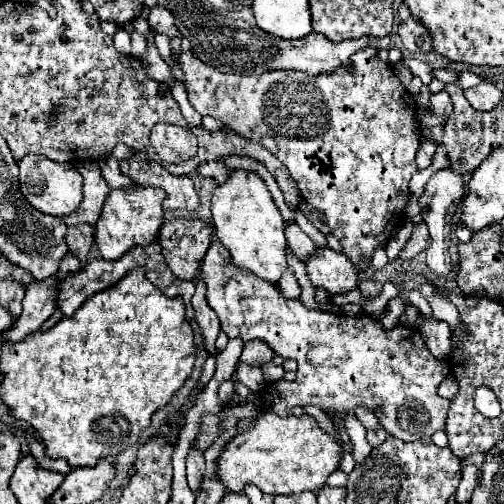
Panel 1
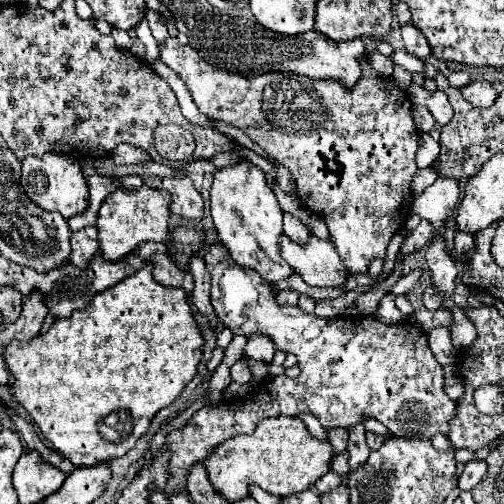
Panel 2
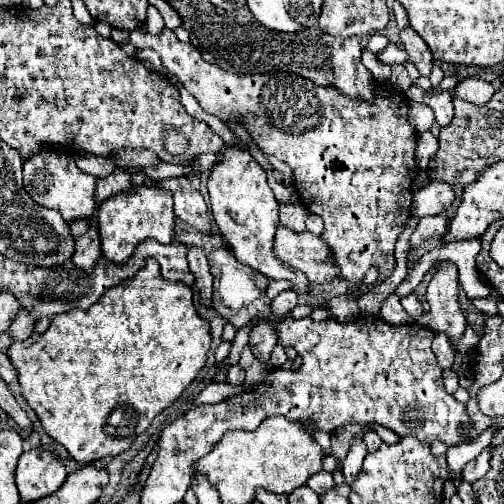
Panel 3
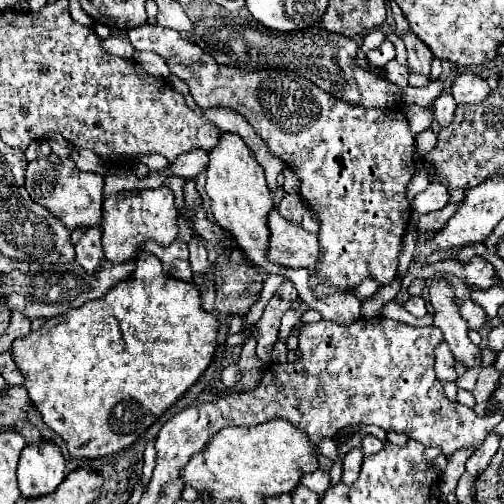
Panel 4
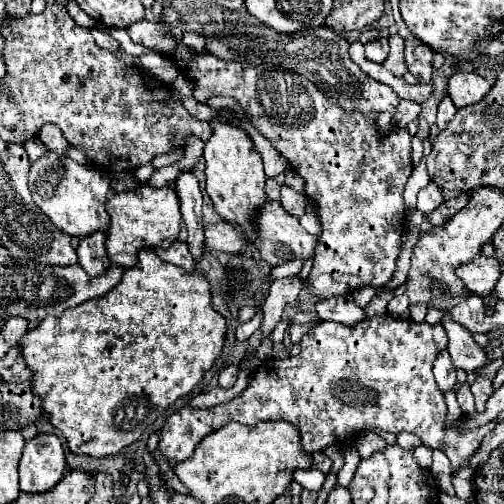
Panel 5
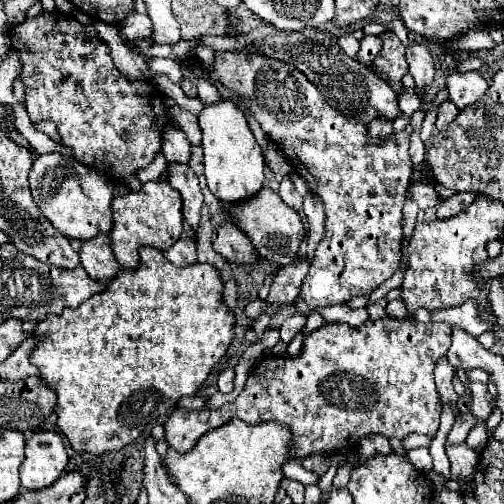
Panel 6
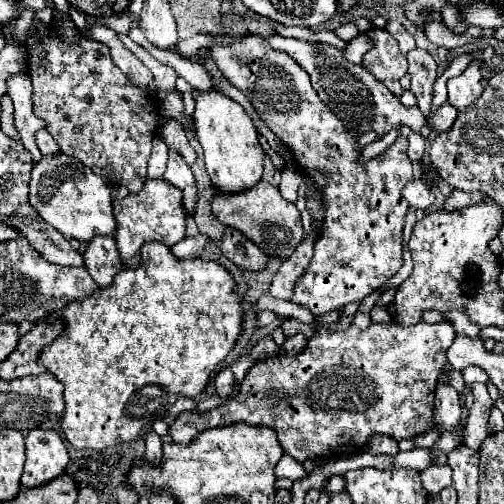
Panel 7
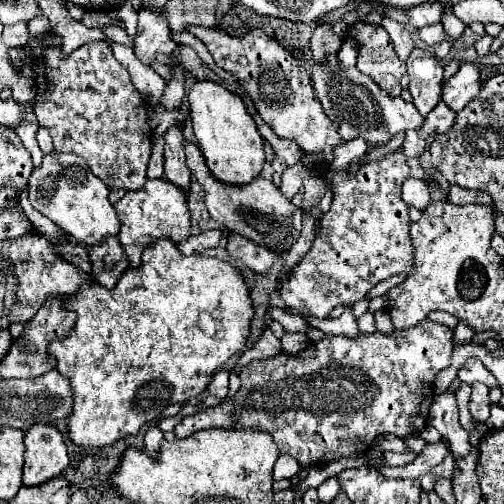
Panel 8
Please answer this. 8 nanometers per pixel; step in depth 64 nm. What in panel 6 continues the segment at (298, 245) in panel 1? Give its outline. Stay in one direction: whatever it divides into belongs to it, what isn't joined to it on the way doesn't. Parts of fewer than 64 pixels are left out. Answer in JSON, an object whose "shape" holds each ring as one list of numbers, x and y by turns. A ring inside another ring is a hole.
{"shape":[[286,176,286,178,282,180,278,194,280,194,280,198,282,198,292,210,296,210,296,212,302,210,302,196,298,196,298,192,294,190,294,184,292,184,290,176]]}

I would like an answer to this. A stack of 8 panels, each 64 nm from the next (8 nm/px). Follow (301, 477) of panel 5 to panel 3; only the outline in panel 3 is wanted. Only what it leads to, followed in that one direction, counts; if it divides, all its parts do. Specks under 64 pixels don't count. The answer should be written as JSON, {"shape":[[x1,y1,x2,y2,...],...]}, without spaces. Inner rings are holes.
{"shape":[[322,470,322,472,314,474,314,476,308,480,308,486,310,486,312,490,316,490,318,494,324,494,324,492,328,492,330,488,334,488,334,478,332,478,330,472]]}

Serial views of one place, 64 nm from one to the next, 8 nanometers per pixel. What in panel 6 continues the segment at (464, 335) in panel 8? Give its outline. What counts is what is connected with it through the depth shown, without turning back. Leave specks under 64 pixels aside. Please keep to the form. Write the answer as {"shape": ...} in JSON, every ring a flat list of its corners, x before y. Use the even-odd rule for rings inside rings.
{"shape":[[470,300,464,302,460,306,454,308,446,308,446,310,432,310,432,322,450,322,460,326,462,330,466,330,472,336,480,336,486,330,492,330,496,324,488,324,478,316,478,306]]}

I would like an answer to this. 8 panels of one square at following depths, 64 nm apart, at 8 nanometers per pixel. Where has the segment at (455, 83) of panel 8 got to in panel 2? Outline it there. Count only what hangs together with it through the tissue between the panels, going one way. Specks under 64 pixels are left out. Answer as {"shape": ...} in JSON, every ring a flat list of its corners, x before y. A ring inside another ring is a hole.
{"shape":[[472,82,466,88,462,88,462,96,472,106,478,106,478,108,490,108,494,104,494,100,498,98,498,94,490,82]]}

